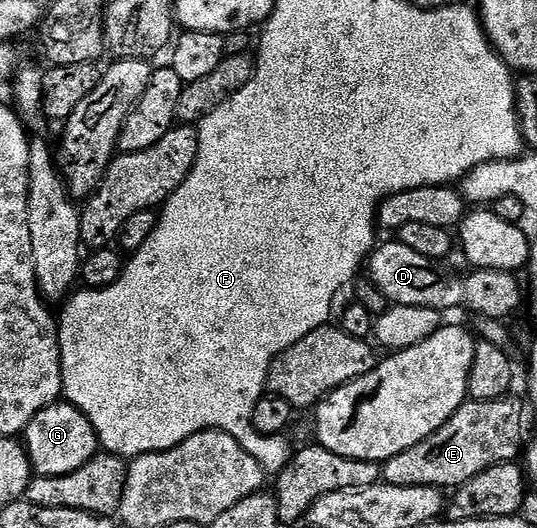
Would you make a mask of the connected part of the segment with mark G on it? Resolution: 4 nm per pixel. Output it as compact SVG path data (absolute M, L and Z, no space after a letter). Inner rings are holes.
M66 400L56 401L37 412L37 416L33 416L25 431L27 455L34 473L41 478L56 478L69 472L77 472L77 468L81 468L95 457L100 446L95 426Z

